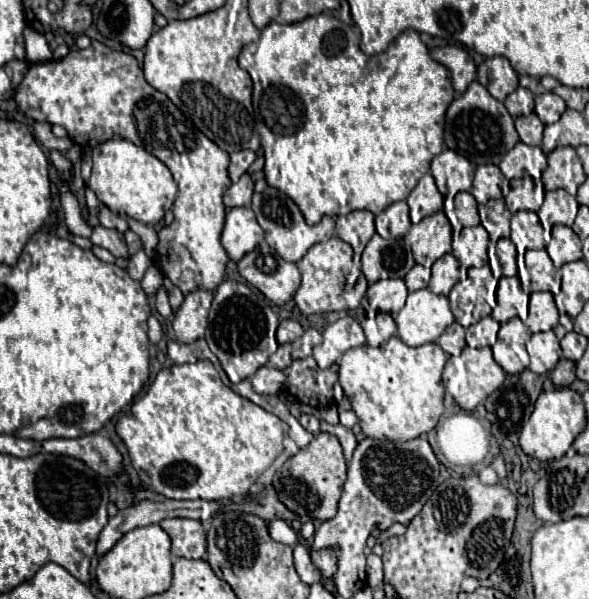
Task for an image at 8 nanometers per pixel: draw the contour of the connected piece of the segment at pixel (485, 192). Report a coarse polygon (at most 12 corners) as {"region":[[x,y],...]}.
{"region":[[495,164],[477,166],[471,194],[479,204],[504,198],[510,182]]}

